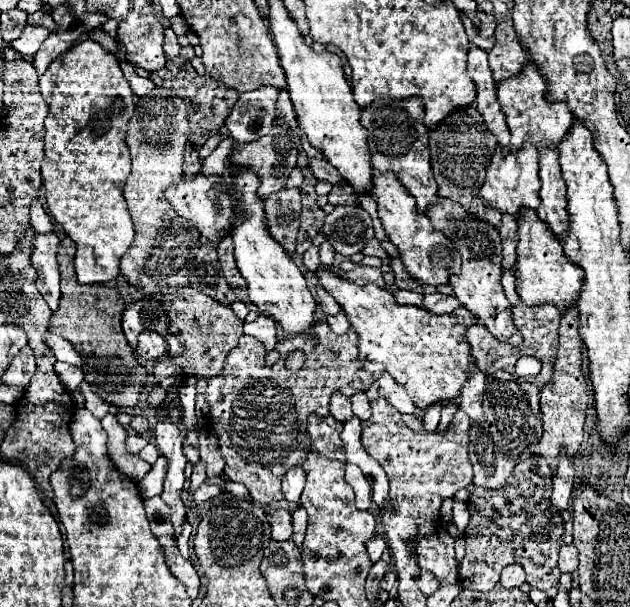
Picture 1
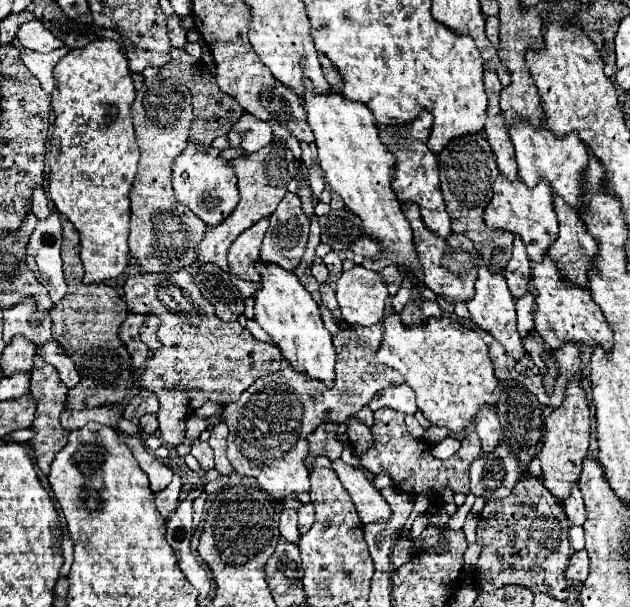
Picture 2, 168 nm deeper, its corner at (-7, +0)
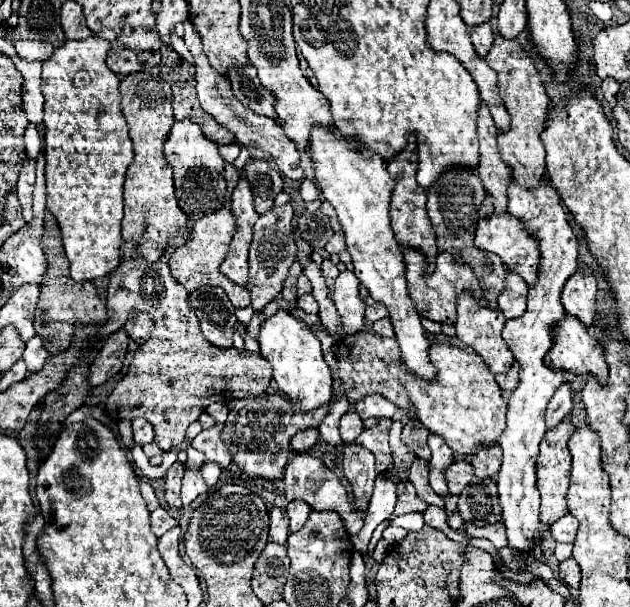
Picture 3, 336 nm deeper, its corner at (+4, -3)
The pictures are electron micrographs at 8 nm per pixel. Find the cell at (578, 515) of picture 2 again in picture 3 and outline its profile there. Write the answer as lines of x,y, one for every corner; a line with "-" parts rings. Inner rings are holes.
564,514
560,520
556,520
556,524
550,526
552,538
556,542
574,542
576,530
578,530
578,520
572,514

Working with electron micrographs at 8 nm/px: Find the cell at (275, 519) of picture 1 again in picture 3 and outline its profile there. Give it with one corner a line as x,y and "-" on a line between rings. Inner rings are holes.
272,508
269,511
269,537
278,542
278,544
286,544
288,540
288,514
286,510
280,508

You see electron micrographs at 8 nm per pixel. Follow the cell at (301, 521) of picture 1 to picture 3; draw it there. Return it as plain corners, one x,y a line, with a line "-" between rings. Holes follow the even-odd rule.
294,500
286,506
286,512
290,516
290,532
298,532
304,526
304,520
308,520
310,506
300,500

